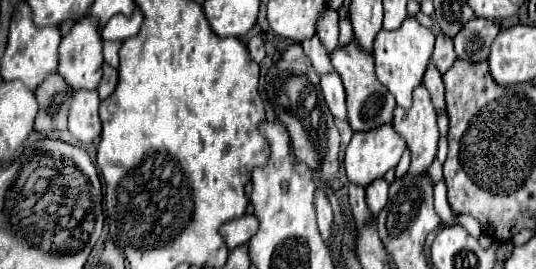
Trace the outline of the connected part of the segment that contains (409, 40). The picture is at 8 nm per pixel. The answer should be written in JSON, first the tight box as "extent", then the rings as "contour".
{"extent":[374,18,436,108],"contour":[[[406,18],[398,30],[382,30],[376,38],[374,46],[374,60],[376,60],[376,74],[378,80],[394,94],[396,104],[402,108],[412,106],[412,90],[422,84],[426,66],[430,62],[434,50],[436,34],[422,26],[416,18]]]}

